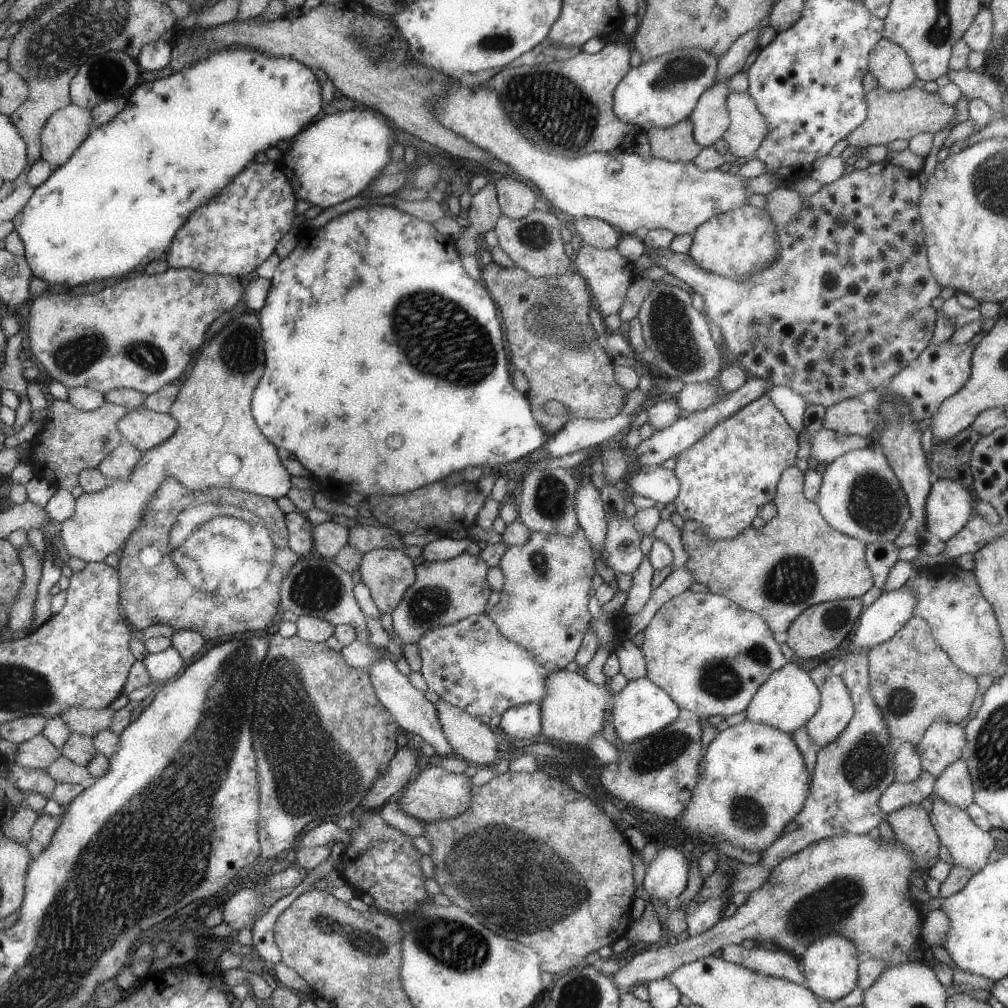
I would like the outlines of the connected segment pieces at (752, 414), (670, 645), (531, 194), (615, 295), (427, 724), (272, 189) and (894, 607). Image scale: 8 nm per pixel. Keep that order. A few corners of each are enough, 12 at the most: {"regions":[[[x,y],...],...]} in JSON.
{"regions":[[[768,395],[676,457],[673,500],[712,540],[752,527],[798,434]],[[688,589],[643,631],[647,677],[701,718],[786,664],[762,616]],[[495,176],[503,214],[530,214],[538,191],[519,178]],[[584,245],[577,272],[592,286],[604,318],[618,314],[632,282],[632,264],[617,247]],[[395,662],[372,664],[379,699],[406,734],[456,756],[436,705]],[[266,161],[180,228],[170,268],[251,277],[296,198]],[[903,585],[864,609],[849,652],[900,632],[916,606]]]}

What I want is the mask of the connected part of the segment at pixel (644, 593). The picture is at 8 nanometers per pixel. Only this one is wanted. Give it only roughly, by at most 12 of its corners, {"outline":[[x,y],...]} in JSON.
{"outline":[[649,554],[633,572],[625,614],[636,614],[652,596]]}

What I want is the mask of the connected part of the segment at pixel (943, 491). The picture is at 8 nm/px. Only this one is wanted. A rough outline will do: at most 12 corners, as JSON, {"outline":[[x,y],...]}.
{"outline":[[938,479],[927,498],[926,535],[946,542],[974,514],[972,494]]}

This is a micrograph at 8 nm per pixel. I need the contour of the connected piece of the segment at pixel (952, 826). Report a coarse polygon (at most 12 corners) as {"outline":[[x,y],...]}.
{"outline":[[934,792],[931,821],[954,865],[977,873],[997,846]]}

